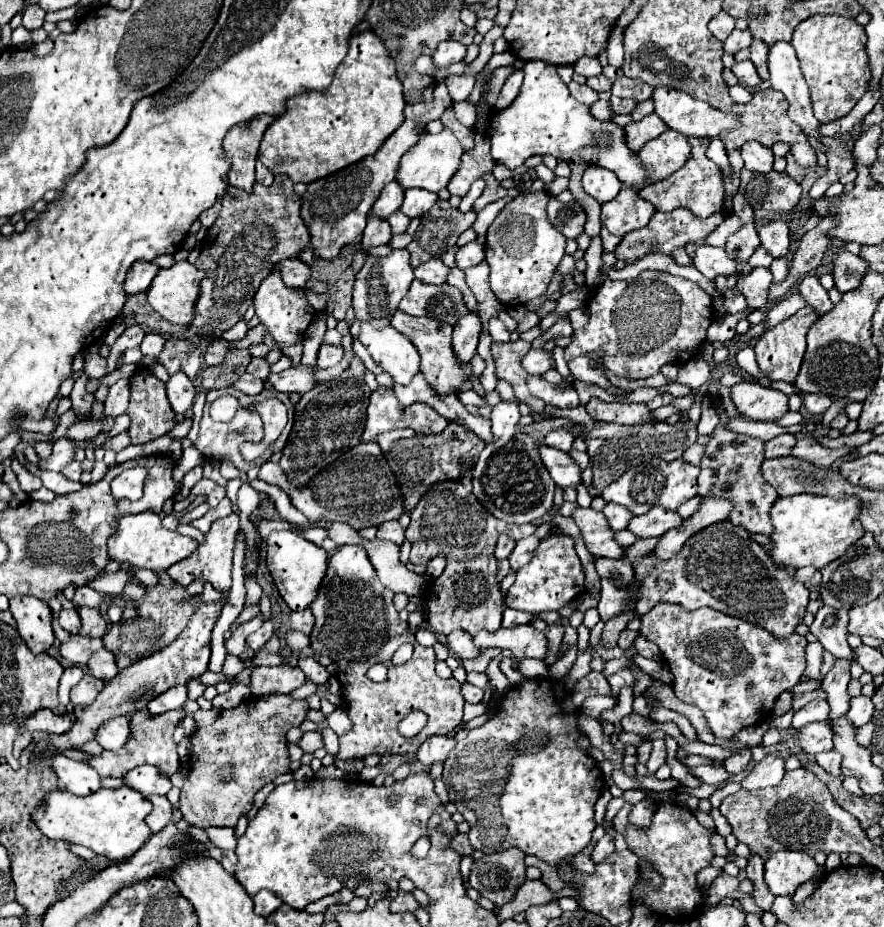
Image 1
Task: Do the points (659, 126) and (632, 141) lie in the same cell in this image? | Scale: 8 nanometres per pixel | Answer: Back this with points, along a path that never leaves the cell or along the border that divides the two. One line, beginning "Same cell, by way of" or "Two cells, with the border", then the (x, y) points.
Same cell, by way of (633, 142)

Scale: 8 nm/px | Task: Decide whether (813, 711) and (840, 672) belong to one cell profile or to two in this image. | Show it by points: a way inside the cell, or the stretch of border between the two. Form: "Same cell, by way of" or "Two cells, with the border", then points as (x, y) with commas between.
Two cells, with the border (826, 698), (828, 706), (830, 707), (828, 720)

